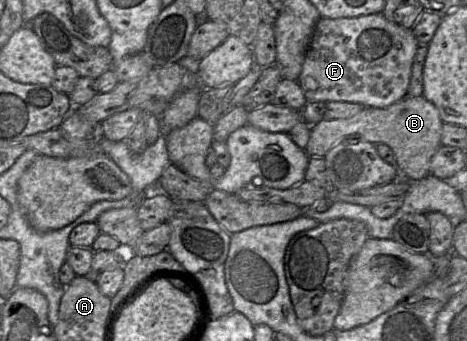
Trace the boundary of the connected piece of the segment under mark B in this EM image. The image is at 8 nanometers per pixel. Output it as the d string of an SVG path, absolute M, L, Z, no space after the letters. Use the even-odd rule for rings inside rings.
M406 96L384 108L363 108L356 115L344 119L323 119L310 126L310 138L304 151L310 157L324 157L337 143L345 139L359 139L372 144L388 145L396 158L396 167L405 180L417 181L430 173L430 160L442 145L443 121L433 103L425 97Z

